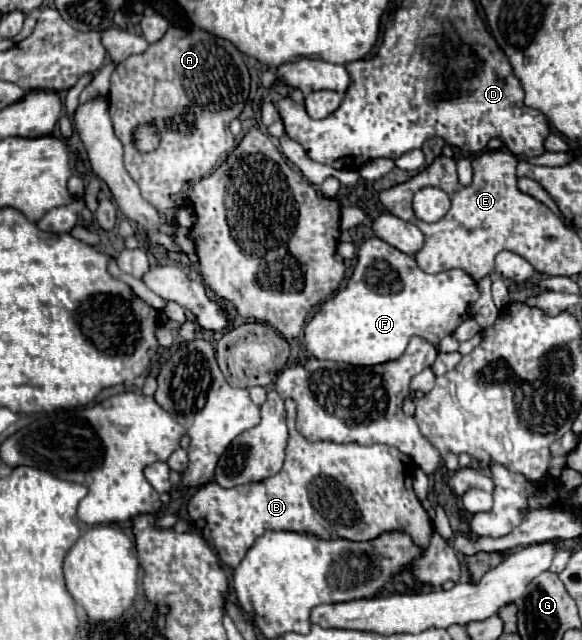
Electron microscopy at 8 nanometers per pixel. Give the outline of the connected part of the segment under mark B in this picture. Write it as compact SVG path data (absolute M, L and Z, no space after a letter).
M288 398L286 402L286 422L288 422L288 446L284 466L278 474L264 478L260 482L252 482L248 486L222 488L216 482L208 482L196 490L196 494L188 502L190 518L204 518L206 526L202 530L204 538L216 548L220 560L228 568L236 568L246 552L252 548L256 538L260 538L266 530L286 530L298 534L310 534L322 540L352 540L352 542L368 542L386 532L404 532L408 534L416 546L422 550L428 548L430 538L434 534L434 524L426 510L422 508L418 496L412 490L412 474L416 470L412 458L396 450L388 444L360 446L360 444L336 444L336 442L310 442L294 428L296 420L296 404Z

